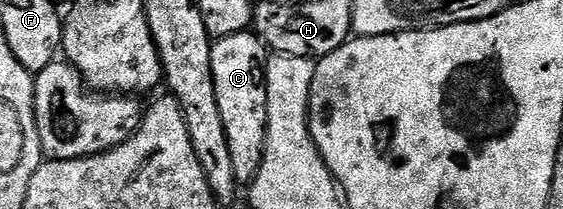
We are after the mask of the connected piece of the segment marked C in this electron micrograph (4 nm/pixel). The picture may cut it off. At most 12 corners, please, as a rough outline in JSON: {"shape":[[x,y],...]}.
{"shape":[[251,30],[216,39],[214,93],[240,185],[264,160],[269,48]]}

